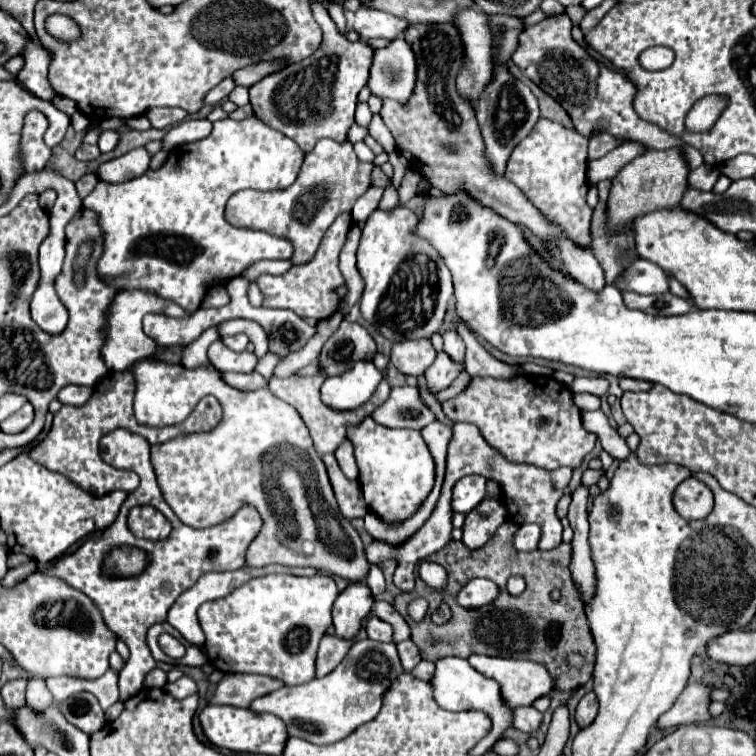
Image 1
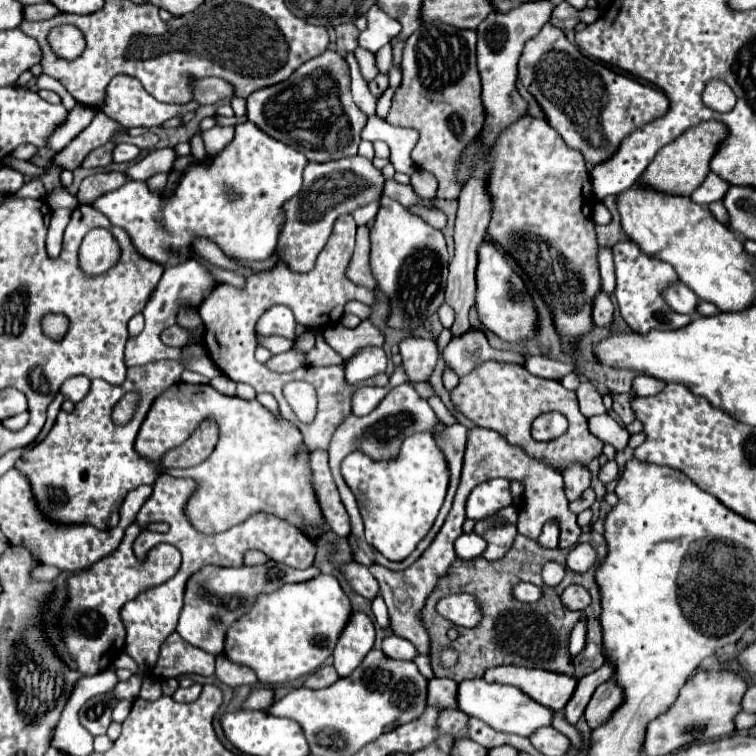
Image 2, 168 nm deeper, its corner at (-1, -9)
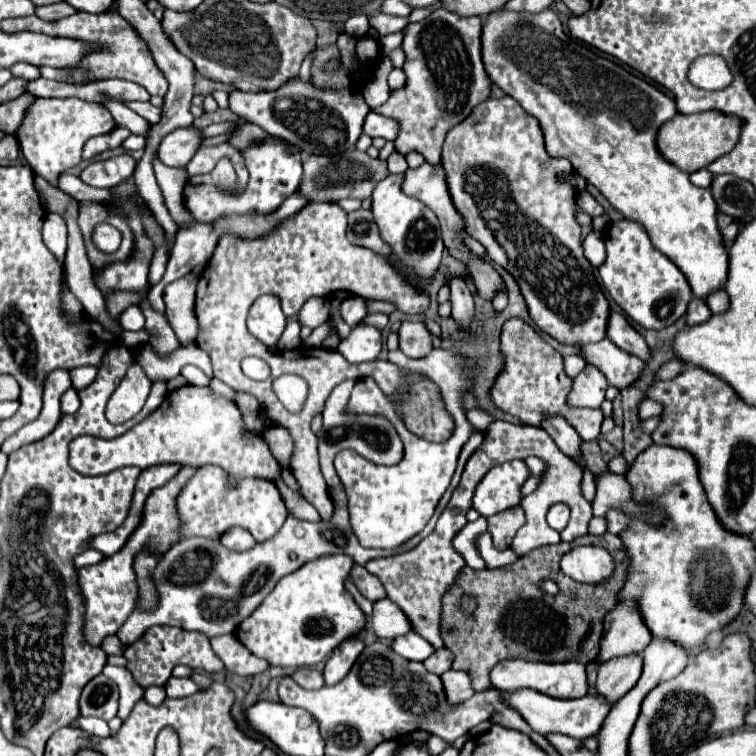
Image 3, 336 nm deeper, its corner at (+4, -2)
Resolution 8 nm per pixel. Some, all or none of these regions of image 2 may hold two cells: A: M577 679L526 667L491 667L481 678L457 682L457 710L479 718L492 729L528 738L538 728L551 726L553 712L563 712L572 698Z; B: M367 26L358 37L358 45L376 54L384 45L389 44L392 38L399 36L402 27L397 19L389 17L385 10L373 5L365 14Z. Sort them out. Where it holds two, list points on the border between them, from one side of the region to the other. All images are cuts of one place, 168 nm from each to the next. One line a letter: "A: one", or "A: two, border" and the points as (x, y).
A: two, border (481, 678), (487, 682), (511, 684), (553, 711)
B: one

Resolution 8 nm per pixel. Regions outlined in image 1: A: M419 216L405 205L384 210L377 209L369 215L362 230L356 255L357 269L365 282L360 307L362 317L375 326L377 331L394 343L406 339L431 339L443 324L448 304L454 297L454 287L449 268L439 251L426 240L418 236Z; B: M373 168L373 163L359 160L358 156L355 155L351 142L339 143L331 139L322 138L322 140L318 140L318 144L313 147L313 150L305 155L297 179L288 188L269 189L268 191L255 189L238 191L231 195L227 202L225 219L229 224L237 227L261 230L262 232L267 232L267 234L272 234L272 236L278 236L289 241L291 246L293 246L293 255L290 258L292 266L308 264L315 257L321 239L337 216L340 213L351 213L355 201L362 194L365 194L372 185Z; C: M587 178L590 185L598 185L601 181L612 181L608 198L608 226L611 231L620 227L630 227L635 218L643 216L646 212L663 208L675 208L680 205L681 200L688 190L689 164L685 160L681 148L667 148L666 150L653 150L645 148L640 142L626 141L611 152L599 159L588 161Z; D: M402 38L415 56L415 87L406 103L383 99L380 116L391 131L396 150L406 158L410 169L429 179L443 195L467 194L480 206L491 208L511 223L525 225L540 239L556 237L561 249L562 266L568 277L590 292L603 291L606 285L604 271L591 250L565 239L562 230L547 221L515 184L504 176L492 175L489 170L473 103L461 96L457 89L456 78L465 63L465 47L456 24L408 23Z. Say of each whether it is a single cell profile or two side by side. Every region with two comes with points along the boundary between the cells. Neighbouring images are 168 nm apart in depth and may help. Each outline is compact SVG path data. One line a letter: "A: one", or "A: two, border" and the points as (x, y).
A: one
B: one
C: two, border (645, 148), (641, 154), (637, 154), (628, 162), (612, 181)
D: one

